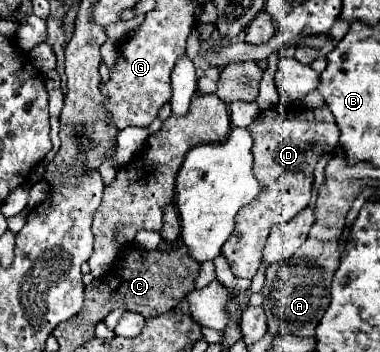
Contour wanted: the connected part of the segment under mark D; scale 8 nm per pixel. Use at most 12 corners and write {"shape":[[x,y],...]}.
{"shape":[[277,104],[255,136],[257,200],[221,248],[239,278],[259,270],[271,226],[307,208],[317,162],[339,138],[327,106]]}

